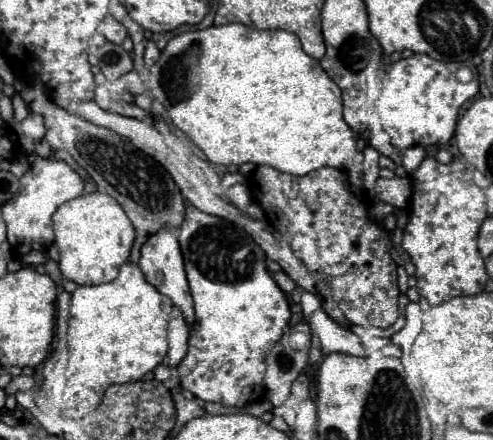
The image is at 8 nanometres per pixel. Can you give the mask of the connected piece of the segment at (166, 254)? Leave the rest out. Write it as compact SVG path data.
M160 230L152 236L148 236L148 240L144 242L144 246L140 248L140 270L144 272L146 280L164 296L168 296L176 306L180 306L180 310L186 316L186 322L192 324L194 322L194 308L192 308L192 296L188 290L188 282L186 282L186 272L184 272L184 260L182 260L182 252L180 252L180 244L174 236L172 230Z

